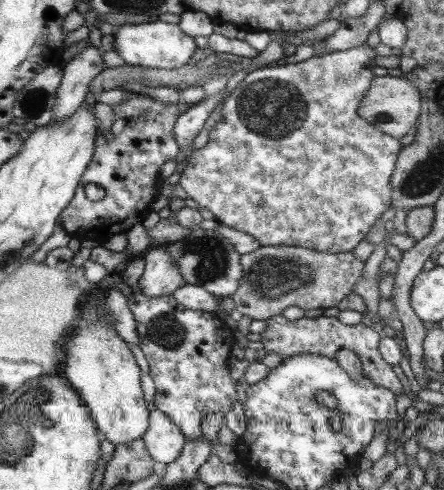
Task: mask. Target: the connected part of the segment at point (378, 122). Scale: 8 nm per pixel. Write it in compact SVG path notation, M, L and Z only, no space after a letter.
M385 75L372 79L371 87L363 102L359 106L359 115L364 117L368 123L375 128L382 130L396 140L406 137L413 132L414 127L419 122L420 115L423 114L423 97L416 85L412 85L407 79Z

